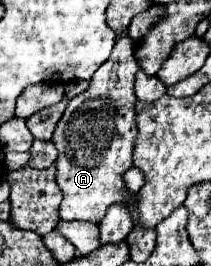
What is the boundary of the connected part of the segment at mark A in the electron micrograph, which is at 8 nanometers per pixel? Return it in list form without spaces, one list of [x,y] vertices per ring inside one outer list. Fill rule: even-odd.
[[[124,33],[116,39],[116,45],[112,49],[112,55],[108,57],[106,63],[96,69],[96,73],[90,79],[90,85],[86,91],[70,99],[62,119],[56,125],[52,143],[58,149],[58,159],[56,159],[56,183],[64,195],[62,205],[60,205],[60,217],[68,221],[90,221],[90,223],[100,223],[108,211],[110,205],[114,203],[128,203],[132,221],[138,223],[140,213],[136,205],[136,197],[132,197],[126,189],[124,183],[124,173],[132,167],[132,151],[138,135],[138,125],[136,125],[136,95],[134,95],[134,77],[138,73],[140,65],[132,53],[132,39]]]

